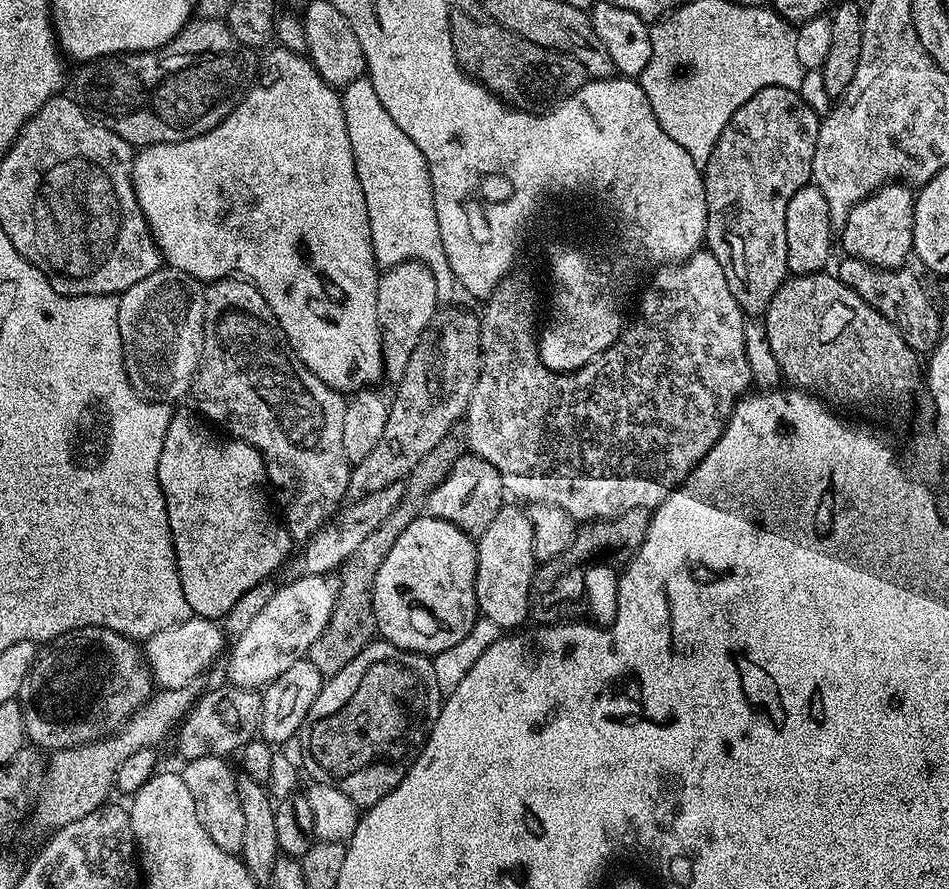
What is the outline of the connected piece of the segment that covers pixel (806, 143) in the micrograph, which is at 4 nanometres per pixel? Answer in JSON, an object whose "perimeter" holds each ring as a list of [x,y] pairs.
{"perimeter":[[[766,86],[734,110],[710,158],[702,165],[708,211],[704,244],[707,251],[718,258],[718,266],[722,266],[722,274],[726,274],[726,282],[730,285],[730,294],[734,294],[734,302],[738,302],[745,317],[763,317],[770,306],[770,298],[790,275],[786,262],[786,206],[812,179],[821,119],[821,113],[810,107],[797,89]]]}

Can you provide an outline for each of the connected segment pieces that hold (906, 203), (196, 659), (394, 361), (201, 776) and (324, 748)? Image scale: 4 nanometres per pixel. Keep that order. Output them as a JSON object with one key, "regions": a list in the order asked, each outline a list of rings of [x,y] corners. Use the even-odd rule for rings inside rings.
{"regions":[[[[893,182],[884,185],[848,212],[844,227],[839,229],[838,244],[847,255],[865,260],[873,268],[905,267],[907,256],[913,255],[914,192],[907,184]]],[[[193,618],[181,624],[166,626],[166,630],[158,630],[158,634],[143,641],[142,651],[153,681],[161,689],[174,688],[185,686],[192,678],[207,673],[216,655],[225,651],[224,639],[226,633],[215,619]]],[[[403,260],[392,268],[379,273],[378,286],[378,322],[380,323],[380,341],[384,355],[384,374],[387,379],[397,382],[406,371],[406,364],[414,346],[422,337],[432,315],[438,309],[438,297],[434,274],[419,260]]],[[[203,756],[187,761],[183,765],[185,768],[182,768],[182,775],[186,787],[194,797],[194,810],[198,810],[198,818],[206,834],[210,834],[210,838],[214,838],[214,842],[222,850],[236,854],[242,846],[242,833],[246,821],[242,815],[242,802],[238,802],[238,776],[237,773],[232,773],[228,763],[223,756]]],[[[377,638],[364,647],[362,654],[358,654],[358,658],[346,662],[346,666],[342,666],[342,670],[338,670],[338,674],[327,677],[320,688],[318,698],[314,698],[314,706],[310,706],[304,724],[298,733],[300,752],[304,755],[304,768],[312,775],[311,779],[315,783],[329,784],[338,790],[342,790],[342,794],[346,794],[346,798],[355,802],[357,809],[373,808],[382,798],[386,798],[386,794],[390,794],[398,786],[398,782],[402,782],[402,778],[410,770],[410,766],[415,762],[416,755],[420,753],[421,746],[426,742],[426,738],[438,718],[441,703],[442,693],[438,686],[438,678],[434,675],[431,659],[425,656],[423,652],[411,652],[405,648],[394,646],[386,639]]]]}

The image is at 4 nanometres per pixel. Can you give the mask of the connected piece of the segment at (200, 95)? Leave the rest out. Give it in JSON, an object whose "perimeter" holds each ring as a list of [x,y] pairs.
{"perimeter":[[[196,18],[185,27],[188,32],[182,29],[168,44],[154,51],[120,53],[81,63],[76,77],[70,80],[76,103],[81,104],[89,116],[96,117],[137,149],[198,138],[221,124],[239,106],[255,81],[258,75],[257,53],[251,47],[245,47],[224,20]]]}

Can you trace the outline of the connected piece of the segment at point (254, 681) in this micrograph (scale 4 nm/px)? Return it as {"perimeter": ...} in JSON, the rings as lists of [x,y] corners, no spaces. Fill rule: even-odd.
{"perimeter":[[[297,575],[297,580],[289,582],[285,588],[277,587],[273,596],[266,606],[254,617],[254,622],[238,637],[235,637],[236,645],[227,653],[228,656],[228,680],[229,685],[238,688],[263,689],[278,678],[278,674],[283,674],[288,667],[294,666],[294,662],[305,659],[314,646],[314,642],[326,630],[330,622],[330,614],[336,605],[336,595],[340,589],[339,579],[335,575],[327,576],[306,576]]]}

